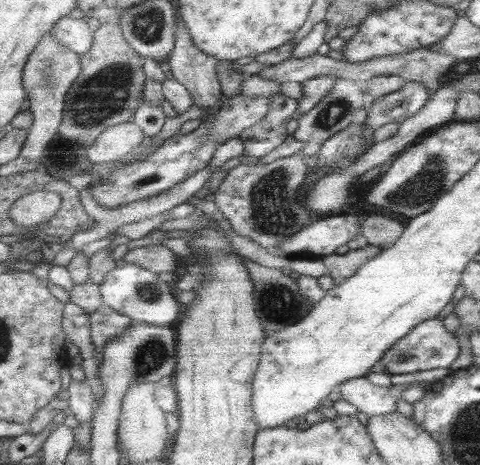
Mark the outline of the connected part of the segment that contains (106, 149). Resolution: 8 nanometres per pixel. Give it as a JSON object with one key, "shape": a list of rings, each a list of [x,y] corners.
{"shape":[[[127,121],[109,126],[86,148],[87,158],[94,165],[113,163],[137,149],[144,139],[143,131],[134,123]]]}

